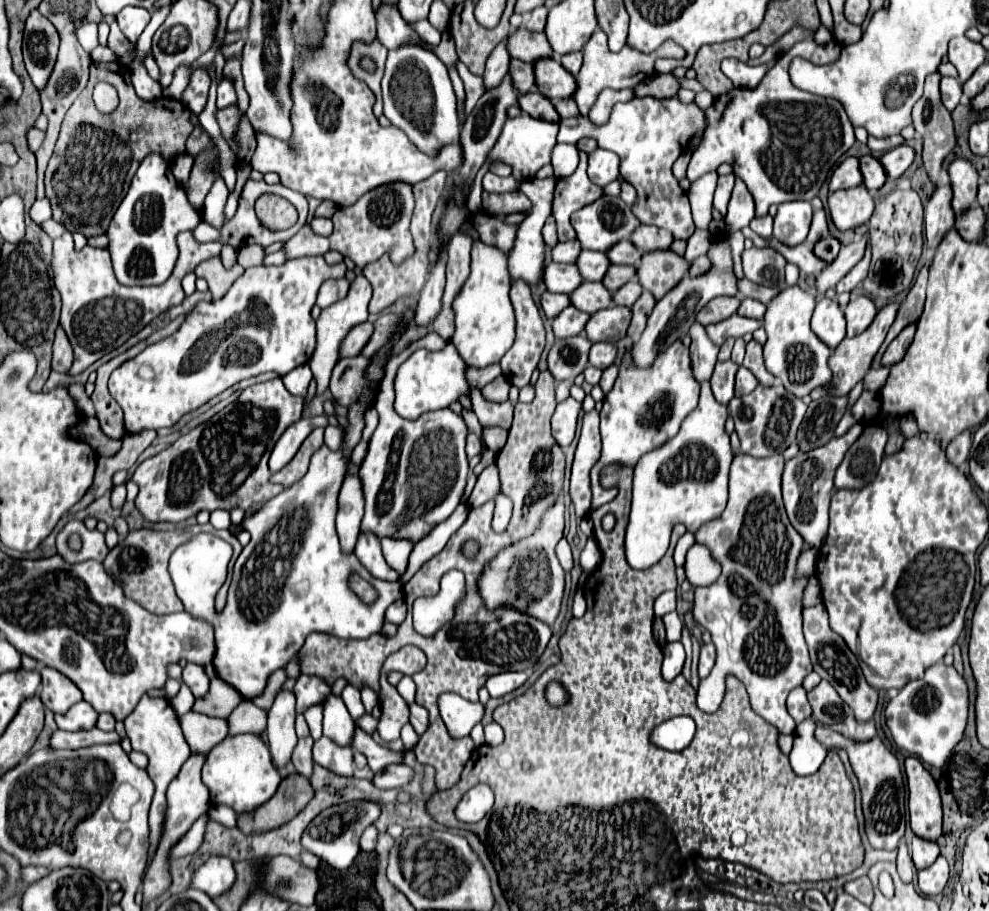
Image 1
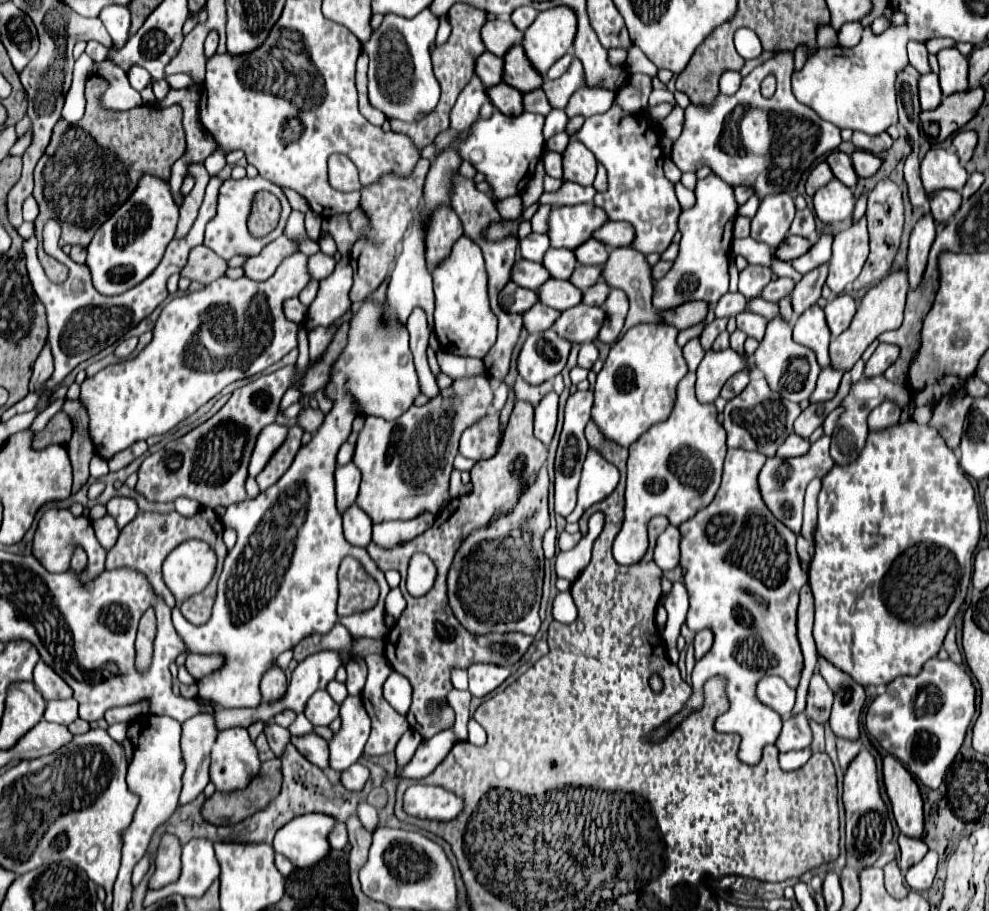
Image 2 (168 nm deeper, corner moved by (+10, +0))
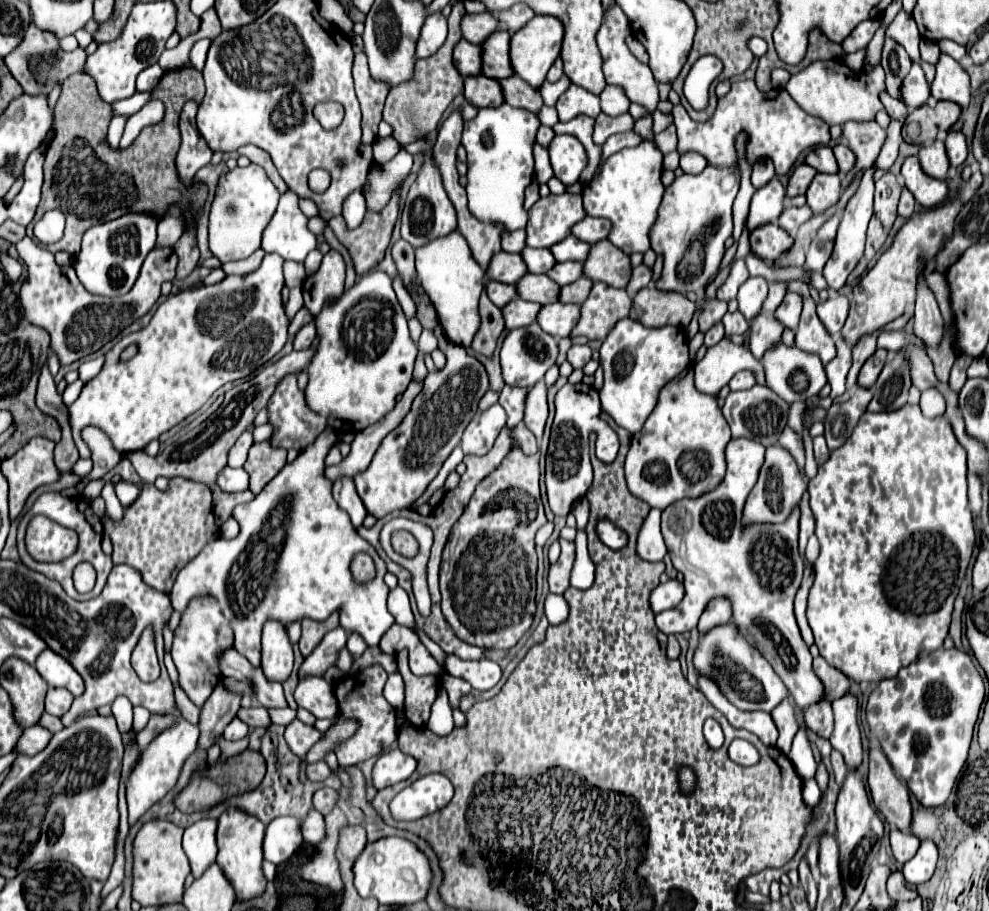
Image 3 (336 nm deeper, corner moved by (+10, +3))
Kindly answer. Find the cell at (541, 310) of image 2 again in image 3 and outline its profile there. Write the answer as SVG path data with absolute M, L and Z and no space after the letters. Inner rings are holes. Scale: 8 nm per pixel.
M515 298L507 306L503 306L501 312L503 312L503 318L505 318L505 328L507 330L521 328L521 326L529 326L531 322L535 322L537 312L539 312L539 304Z

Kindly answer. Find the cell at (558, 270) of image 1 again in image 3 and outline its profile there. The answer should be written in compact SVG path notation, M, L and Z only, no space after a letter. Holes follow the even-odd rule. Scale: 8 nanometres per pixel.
M497 252L487 268L489 280L497 280L505 284L515 284L523 274L527 274L523 260L519 258L519 254L509 254L509 252Z

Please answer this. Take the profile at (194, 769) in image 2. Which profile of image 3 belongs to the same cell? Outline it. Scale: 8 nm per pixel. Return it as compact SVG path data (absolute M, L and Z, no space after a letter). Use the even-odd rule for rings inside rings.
M225 678L219 680L211 698L201 708L201 722L199 722L199 746L207 750L211 744L217 744L227 722L231 722L241 708L241 694L231 692L225 684Z

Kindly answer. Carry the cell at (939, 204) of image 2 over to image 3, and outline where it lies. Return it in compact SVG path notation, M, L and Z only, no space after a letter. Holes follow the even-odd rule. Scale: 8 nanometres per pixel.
M907 156L905 158L905 162L901 166L901 176L905 178L907 190L915 196L915 200L923 208L931 208L931 206L937 206L937 204L945 202L947 184L943 180L927 176L919 166L917 156Z

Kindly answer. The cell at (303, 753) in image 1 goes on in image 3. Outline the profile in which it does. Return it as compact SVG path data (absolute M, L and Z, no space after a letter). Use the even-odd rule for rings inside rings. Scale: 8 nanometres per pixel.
M251 706L251 708L239 708L239 712L237 712L237 718L239 720L243 720L247 726L263 726L263 728L267 728L269 724L271 724L271 720L269 720L269 714L267 714L267 710L263 708L263 706Z

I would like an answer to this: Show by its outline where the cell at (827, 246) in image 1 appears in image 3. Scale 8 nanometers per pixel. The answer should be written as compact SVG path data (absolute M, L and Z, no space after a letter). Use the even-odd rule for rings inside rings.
M765 224L751 230L749 244L751 244L751 254L771 262L777 260L783 254L783 250L787 250L787 246L793 246L793 238L777 224Z

